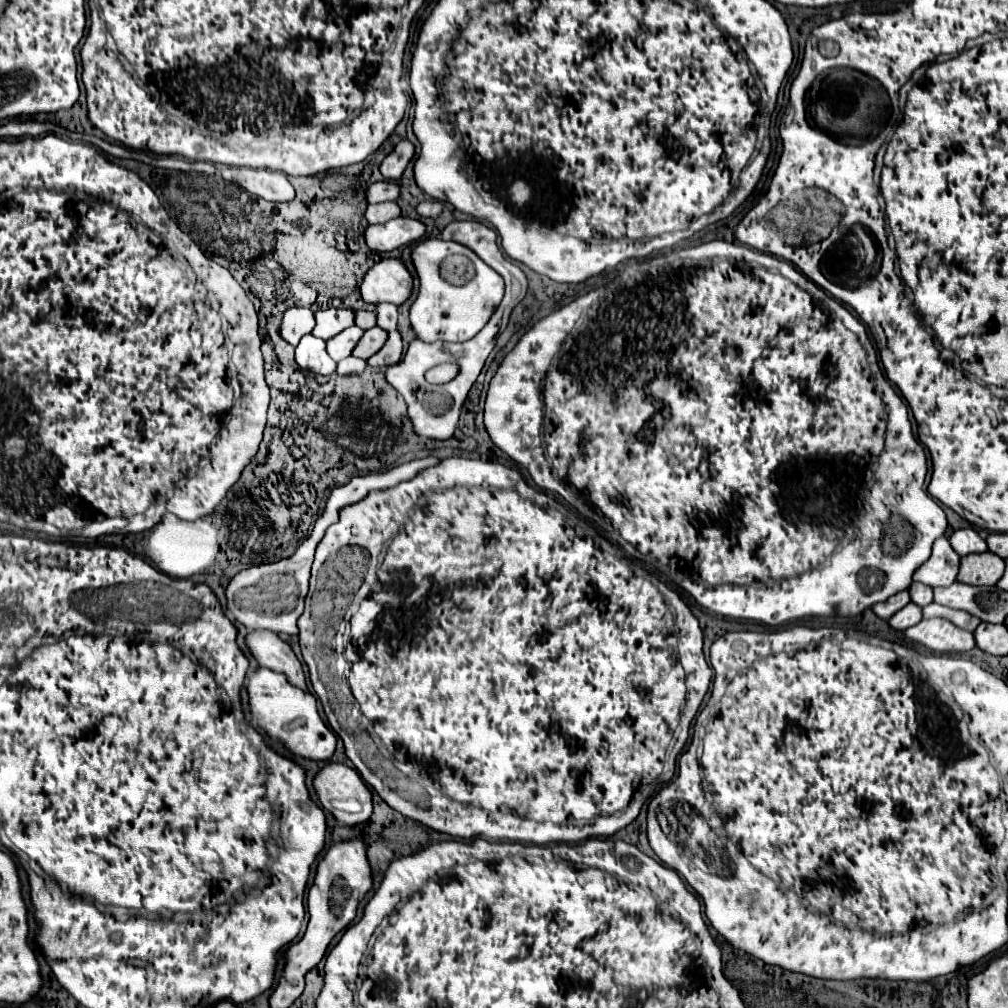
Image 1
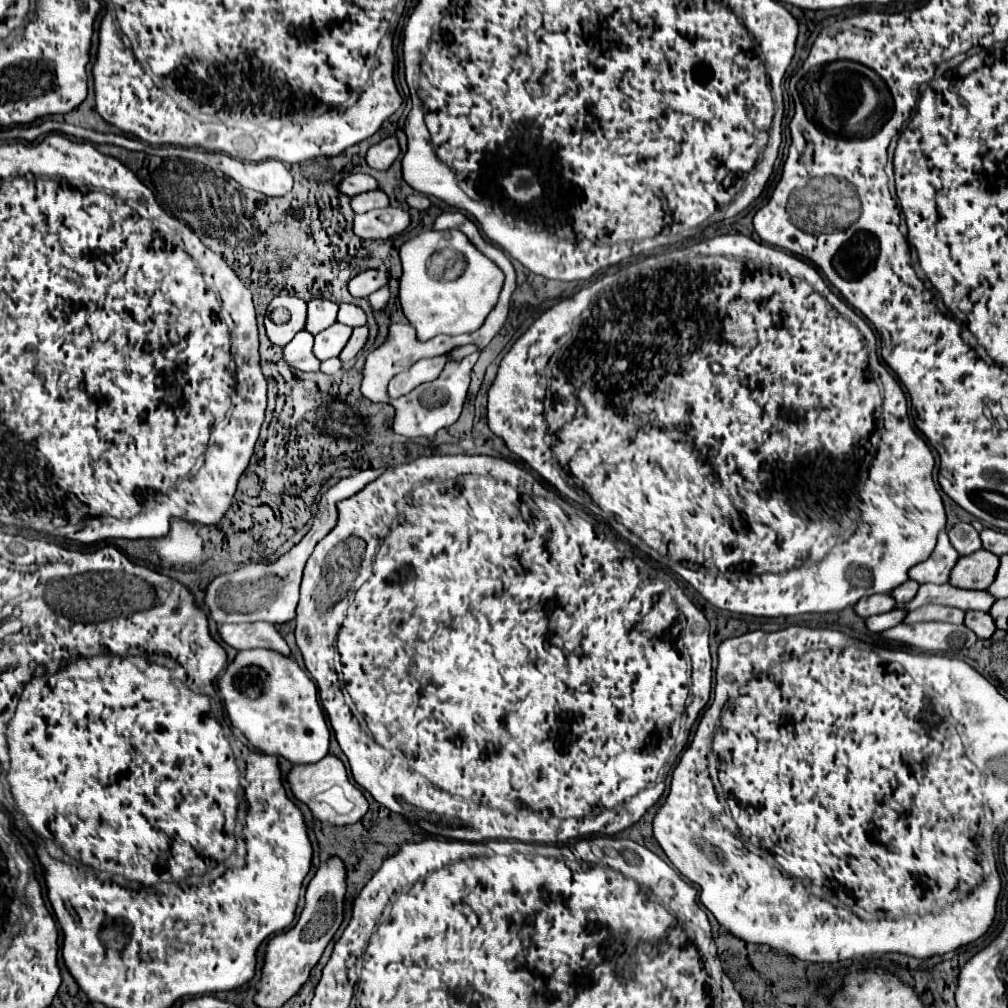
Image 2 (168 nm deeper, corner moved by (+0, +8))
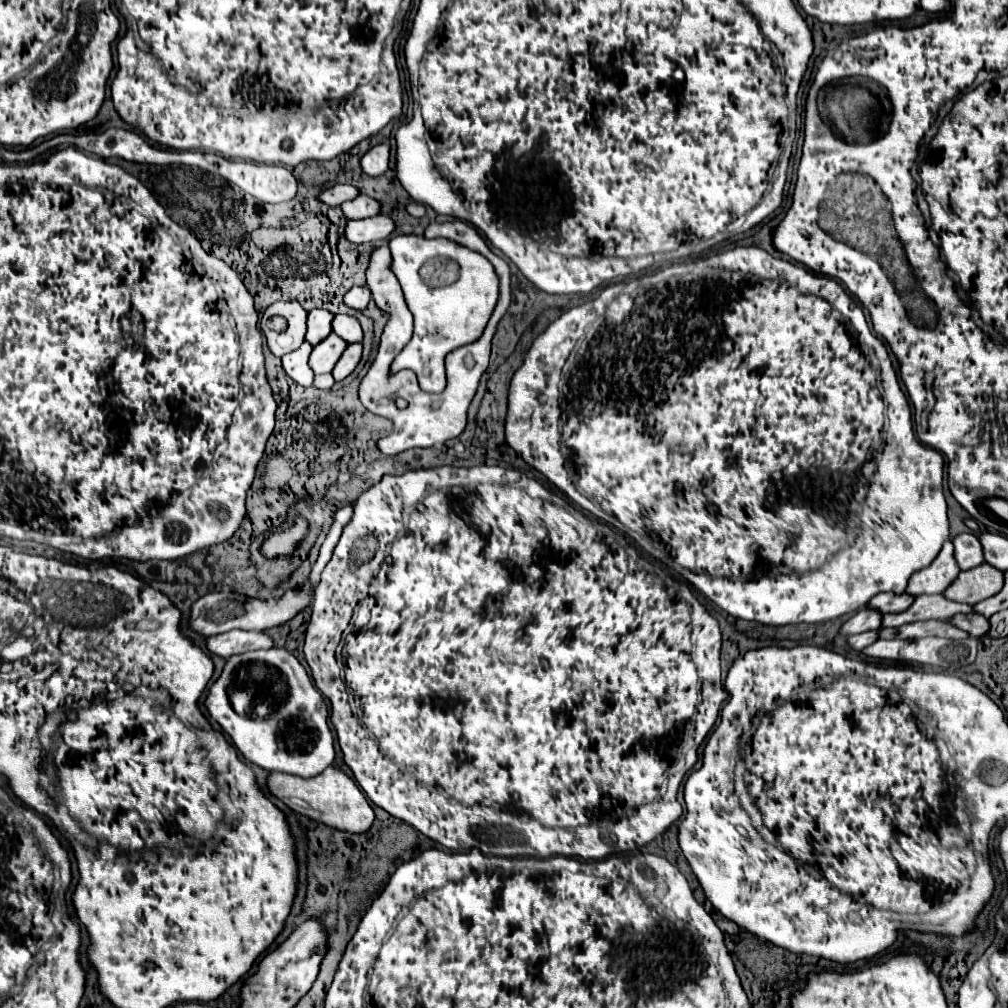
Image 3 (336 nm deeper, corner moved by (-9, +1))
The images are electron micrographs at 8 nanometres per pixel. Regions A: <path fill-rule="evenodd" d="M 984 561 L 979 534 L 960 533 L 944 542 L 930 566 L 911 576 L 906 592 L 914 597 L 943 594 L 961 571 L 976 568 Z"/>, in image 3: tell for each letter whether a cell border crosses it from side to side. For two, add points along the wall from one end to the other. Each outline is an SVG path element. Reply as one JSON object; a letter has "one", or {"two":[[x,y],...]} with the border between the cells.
{"A":{"two":[[952,538],[953,555],[957,566],[961,570]]}}

